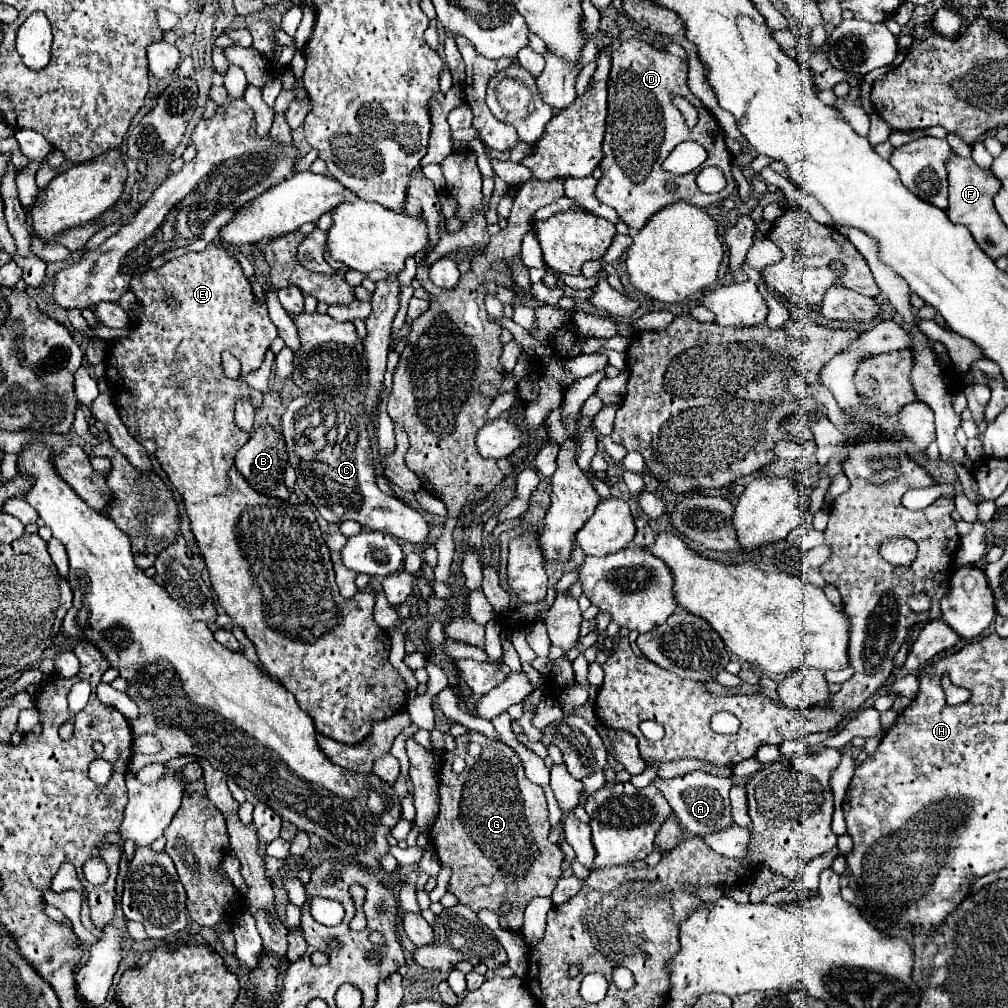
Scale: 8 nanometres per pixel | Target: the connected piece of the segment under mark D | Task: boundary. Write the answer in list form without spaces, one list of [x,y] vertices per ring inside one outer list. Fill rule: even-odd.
[[[630,39],[620,43],[612,53],[612,67],[610,67],[610,81],[608,81],[608,119],[606,119],[606,137],[604,137],[604,159],[600,161],[602,167],[602,179],[596,187],[596,197],[612,207],[620,219],[634,231],[640,231],[654,213],[662,211],[664,207],[688,201],[696,207],[708,207],[712,203],[720,203],[726,199],[734,187],[736,181],[730,171],[732,157],[724,145],[724,133],[708,113],[708,109],[696,99],[688,85],[688,63],[668,51],[660,51],[640,39]],[[674,95],[686,97],[698,111],[698,123],[688,129],[684,125],[682,113],[672,103]],[[680,141],[696,141],[706,151],[708,157],[702,167],[696,171],[676,177],[666,171],[662,171],[660,163],[670,155],[670,151]],[[714,165],[722,169],[726,177],[726,187],[720,193],[706,195],[696,185],[696,175],[708,167]]]

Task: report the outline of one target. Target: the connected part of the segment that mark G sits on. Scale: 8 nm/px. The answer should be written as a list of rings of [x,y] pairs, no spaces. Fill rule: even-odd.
[[[470,731],[464,735],[464,741],[470,743],[480,743],[482,753],[474,763],[470,763],[460,775],[452,771],[452,759],[464,757],[468,759],[466,749],[454,749],[448,751],[446,763],[440,769],[440,811],[438,817],[432,825],[430,843],[440,859],[442,865],[452,869],[450,881],[448,881],[448,893],[456,895],[460,903],[468,905],[472,911],[482,911],[488,909],[500,917],[500,927],[506,931],[520,931],[524,921],[524,907],[534,899],[534,897],[550,897],[558,879],[562,877],[562,861],[564,853],[558,845],[552,845],[548,841],[550,833],[550,823],[548,823],[548,809],[546,809],[546,797],[540,785],[534,785],[526,779],[524,775],[524,765],[510,749],[508,745],[488,739],[482,733]],[[504,903],[510,903],[510,911],[502,913],[500,907]]]

